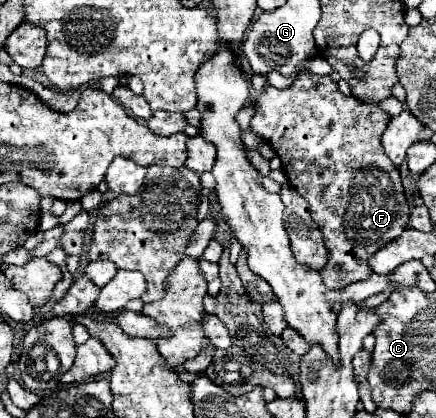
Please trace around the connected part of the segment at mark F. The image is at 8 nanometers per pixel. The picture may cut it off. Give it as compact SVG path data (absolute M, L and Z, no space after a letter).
M301 71L293 85L277 89L265 85L257 97L257 113L251 119L251 131L259 133L265 141L271 139L271 147L283 163L283 171L289 185L297 189L309 203L309 211L329 247L329 261L321 269L323 283L329 289L343 289L355 281L367 279L373 271L369 269L369 257L403 233L409 225L409 203L401 185L399 169L389 161L381 149L381 135L389 123L389 113L379 105L367 105L353 95L343 95L337 83L327 75L313 75Z

